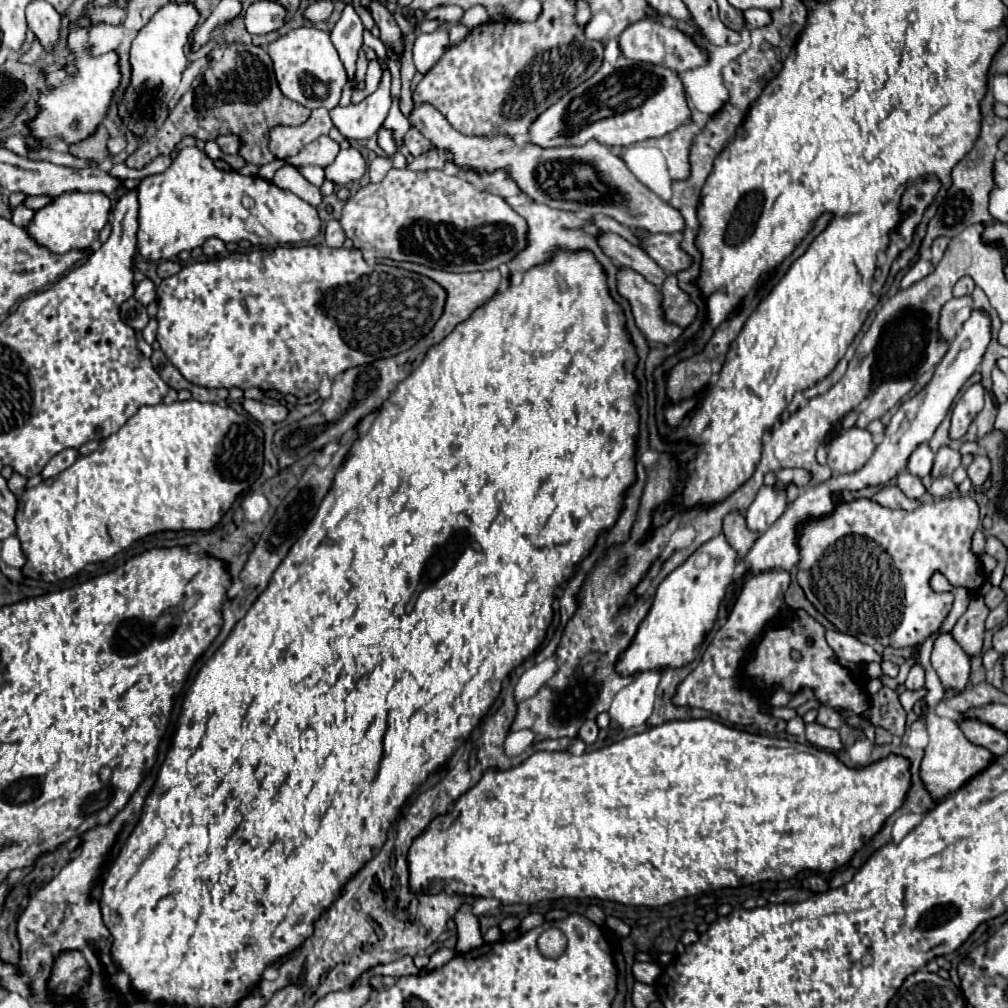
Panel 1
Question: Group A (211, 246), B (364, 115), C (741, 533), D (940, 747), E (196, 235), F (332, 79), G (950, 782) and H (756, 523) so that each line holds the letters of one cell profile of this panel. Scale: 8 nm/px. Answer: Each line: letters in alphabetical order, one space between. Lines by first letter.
A
B
C
D G
E
F
H

